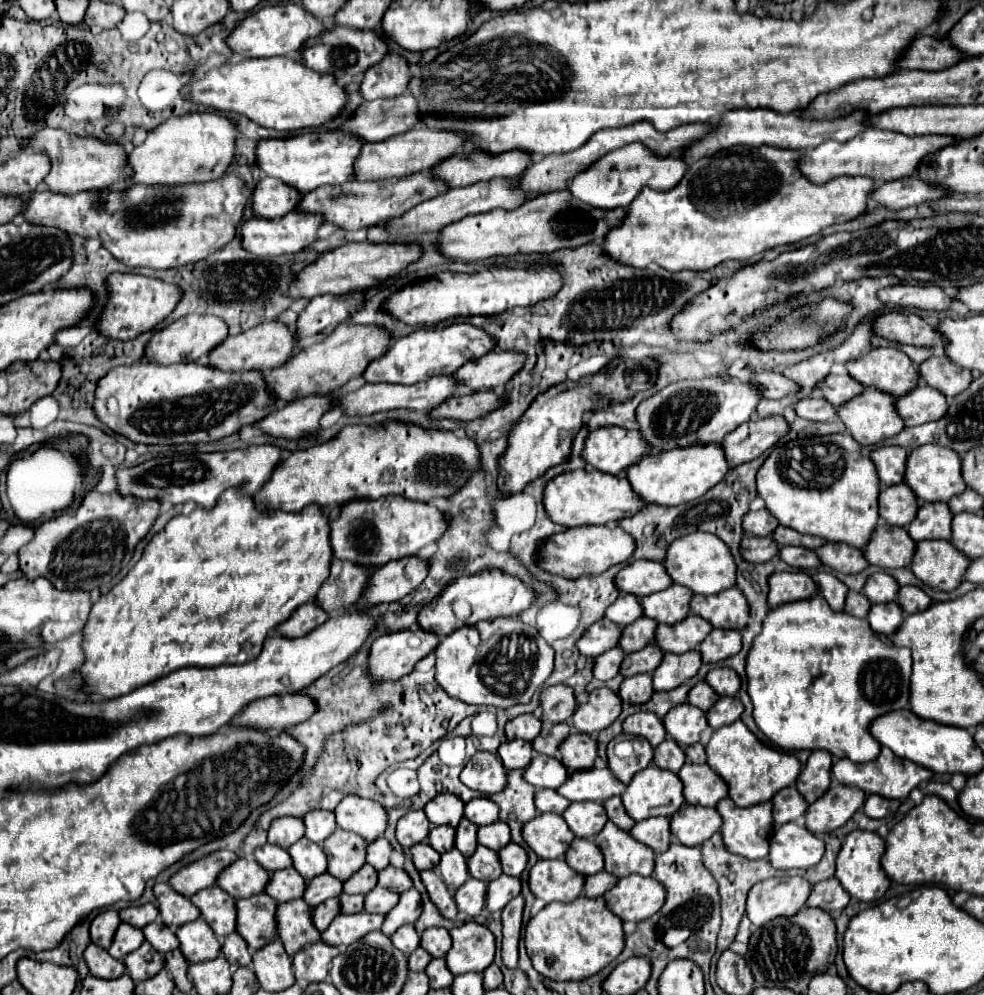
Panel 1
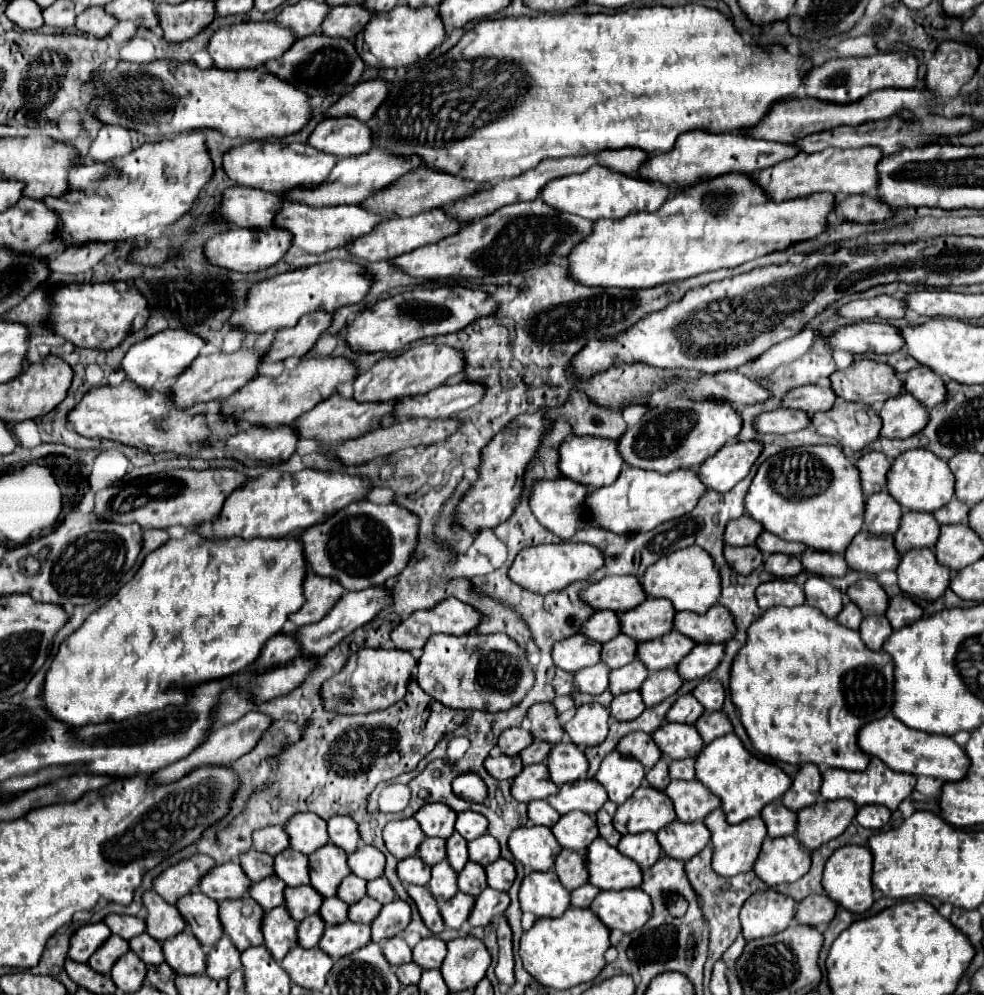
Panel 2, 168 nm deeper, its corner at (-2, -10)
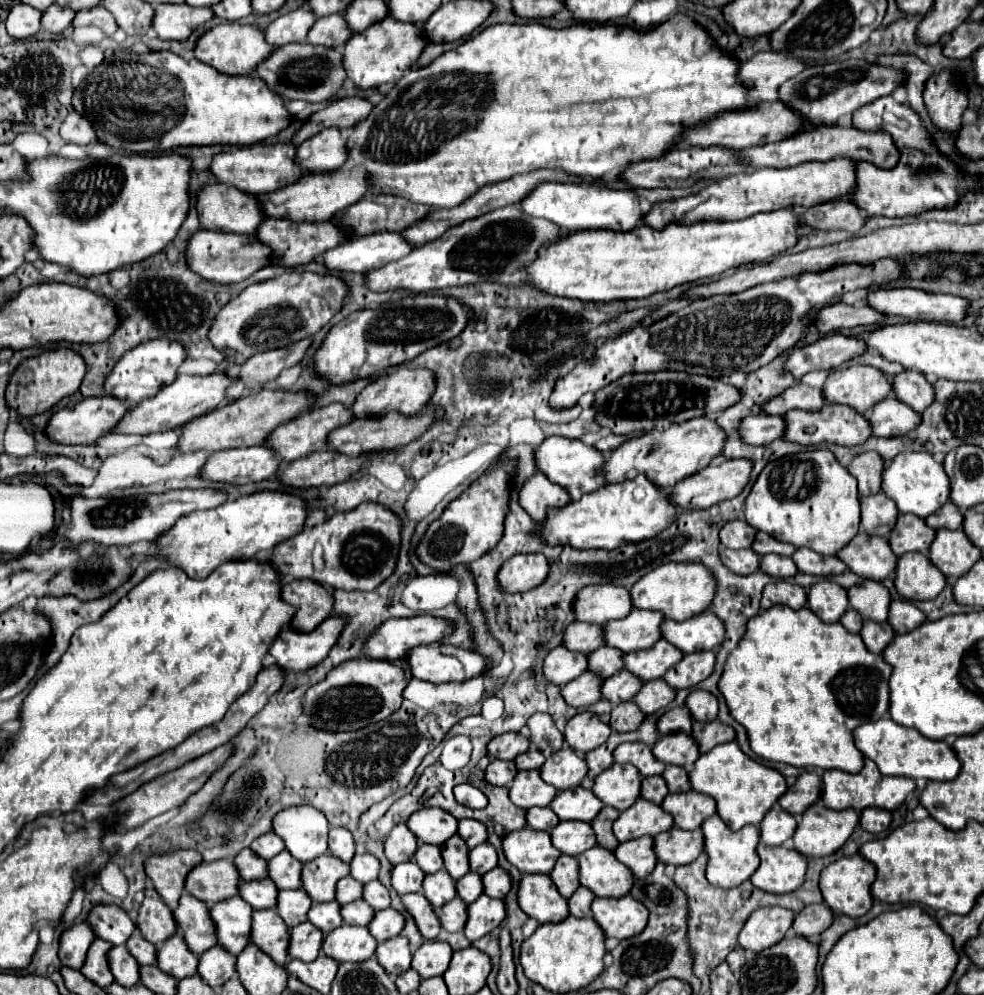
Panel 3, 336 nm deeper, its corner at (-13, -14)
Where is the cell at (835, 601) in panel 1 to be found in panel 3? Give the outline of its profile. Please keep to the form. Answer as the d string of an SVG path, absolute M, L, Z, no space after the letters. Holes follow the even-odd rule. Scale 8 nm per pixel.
M834 581L814 583L808 591L810 609L826 623L840 621L848 609L848 593Z

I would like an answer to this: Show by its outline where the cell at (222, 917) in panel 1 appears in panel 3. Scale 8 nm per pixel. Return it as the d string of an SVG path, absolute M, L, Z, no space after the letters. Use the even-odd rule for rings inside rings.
M188 891L182 893L180 905L174 911L174 919L180 929L184 929L184 939L196 955L202 955L202 951L208 951L208 947L218 945L214 921L210 919L210 907L190 895Z

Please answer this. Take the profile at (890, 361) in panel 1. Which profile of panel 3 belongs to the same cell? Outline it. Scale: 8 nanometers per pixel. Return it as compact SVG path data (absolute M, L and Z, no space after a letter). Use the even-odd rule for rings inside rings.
M852 365L848 369L836 369L828 375L828 379L824 383L824 397L828 403L848 405L862 415L866 415L866 411L870 411L870 407L874 407L874 403L886 399L890 393L892 393L892 387L890 387L886 373L872 365Z

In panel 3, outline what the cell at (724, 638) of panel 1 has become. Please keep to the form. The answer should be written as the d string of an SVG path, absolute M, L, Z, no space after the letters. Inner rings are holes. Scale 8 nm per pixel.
M700 651L686 655L678 665L674 665L666 675L666 683L670 683L674 689L690 689L696 687L700 681L704 681L712 671L716 663L714 651Z

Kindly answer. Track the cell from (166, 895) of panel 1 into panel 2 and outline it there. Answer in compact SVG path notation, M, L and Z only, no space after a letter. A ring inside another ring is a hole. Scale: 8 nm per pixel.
M155 891L143 893L143 907L147 909L145 933L149 933L157 941L169 939L171 935L177 935L187 927L183 925L183 917L179 915L179 911L173 905L163 903L163 899L155 895Z

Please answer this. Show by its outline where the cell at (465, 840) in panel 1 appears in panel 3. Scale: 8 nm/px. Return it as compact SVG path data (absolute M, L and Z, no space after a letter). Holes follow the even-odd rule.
M452 835L442 845L442 859L444 859L444 867L448 869L448 873L452 875L454 881L458 881L462 875L466 875L470 871L468 847L460 835Z

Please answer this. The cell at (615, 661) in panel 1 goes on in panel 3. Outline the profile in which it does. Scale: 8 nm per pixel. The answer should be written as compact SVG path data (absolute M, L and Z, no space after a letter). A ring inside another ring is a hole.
M590 671L562 687L562 697L576 709L590 707L602 699L602 679L594 679Z

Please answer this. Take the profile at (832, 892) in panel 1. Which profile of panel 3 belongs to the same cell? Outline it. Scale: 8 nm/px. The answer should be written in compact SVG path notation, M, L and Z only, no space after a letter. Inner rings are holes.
M826 903L820 905L806 905L794 919L794 931L804 937L818 937L822 931L826 931L834 923L834 913L826 907Z

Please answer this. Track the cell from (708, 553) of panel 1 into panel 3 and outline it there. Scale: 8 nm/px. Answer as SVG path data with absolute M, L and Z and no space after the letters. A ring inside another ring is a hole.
M670 561L652 569L640 581L636 581L634 587L630 589L630 597L632 597L632 605L638 609L662 611L666 619L686 621L706 611L706 607L714 601L714 591L716 591L714 573L710 573L706 565Z

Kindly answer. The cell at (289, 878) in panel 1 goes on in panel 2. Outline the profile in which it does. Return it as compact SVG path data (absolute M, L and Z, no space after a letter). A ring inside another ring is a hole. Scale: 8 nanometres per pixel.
M273 875L273 877L261 879L259 883L251 883L249 895L263 907L263 911L269 911L271 907L283 905L283 889L285 889L285 883L281 879L275 879Z

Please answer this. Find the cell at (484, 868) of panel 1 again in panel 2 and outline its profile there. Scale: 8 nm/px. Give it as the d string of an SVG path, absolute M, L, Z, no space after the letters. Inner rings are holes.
M467 863L461 871L461 875L457 875L457 885L463 893L469 893L473 897L479 895L479 891L483 891L487 887L485 875L483 875L483 867L479 867L477 863Z

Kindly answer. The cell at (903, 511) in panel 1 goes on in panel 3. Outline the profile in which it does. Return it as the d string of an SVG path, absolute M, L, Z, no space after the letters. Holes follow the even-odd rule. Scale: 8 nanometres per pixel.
M882 493L862 497L862 527L868 535L886 537L894 529L898 509L894 501Z

